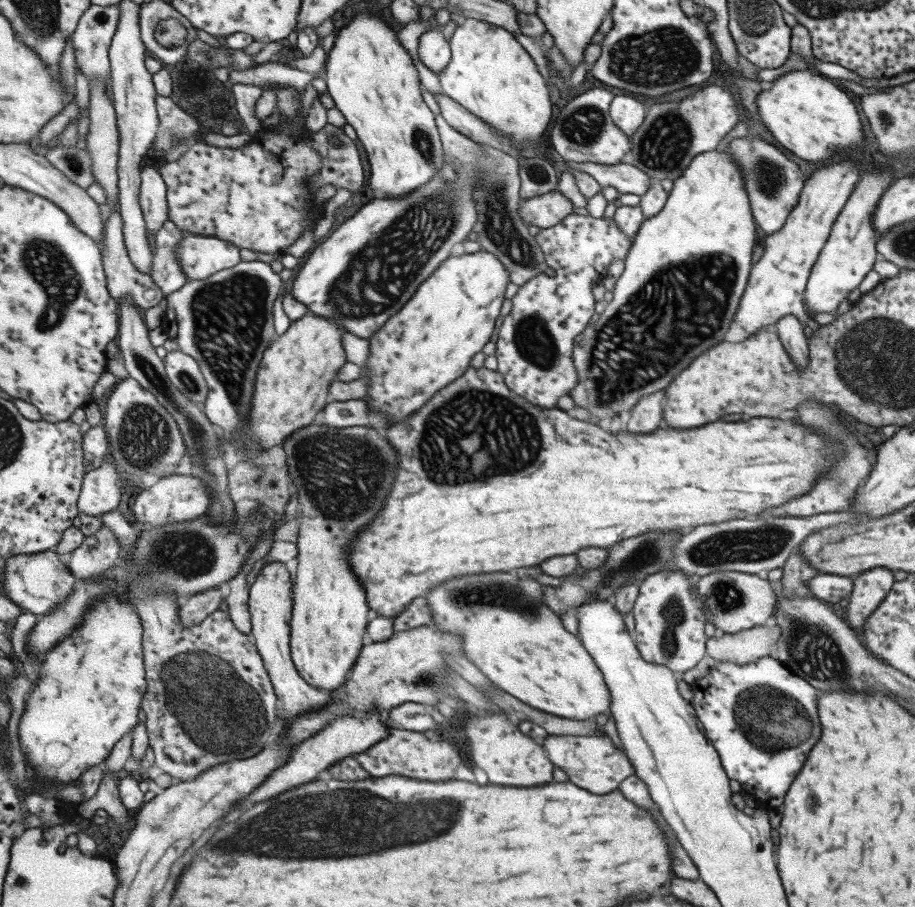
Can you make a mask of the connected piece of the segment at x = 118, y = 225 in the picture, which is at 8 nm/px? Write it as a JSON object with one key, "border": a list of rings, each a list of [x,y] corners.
{"border":[[[115,211],[106,221],[105,235],[103,237],[104,241],[101,250],[104,254],[104,265],[106,266],[111,296],[117,300],[129,297],[141,310],[159,306],[163,300],[166,300],[166,295],[153,280],[153,277],[150,274],[147,275],[141,272],[133,264],[126,247],[126,242],[124,241],[124,221],[119,211]]]}

